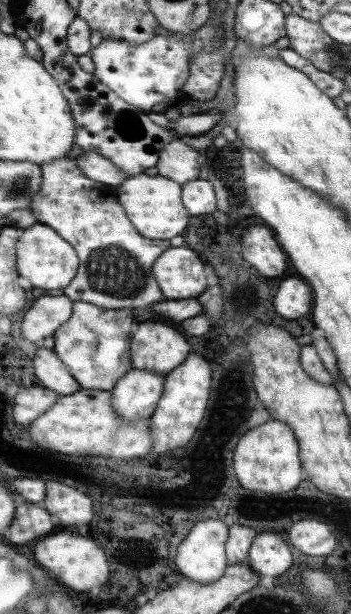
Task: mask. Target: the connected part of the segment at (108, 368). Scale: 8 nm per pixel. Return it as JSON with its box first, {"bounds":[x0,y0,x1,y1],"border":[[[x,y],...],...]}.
{"bounds":[54,301,133,391],"border":[[[85,301],[72,305],[72,315],[54,332],[54,353],[84,389],[111,391],[130,371],[130,339],[133,339],[132,308],[104,309]]]}

